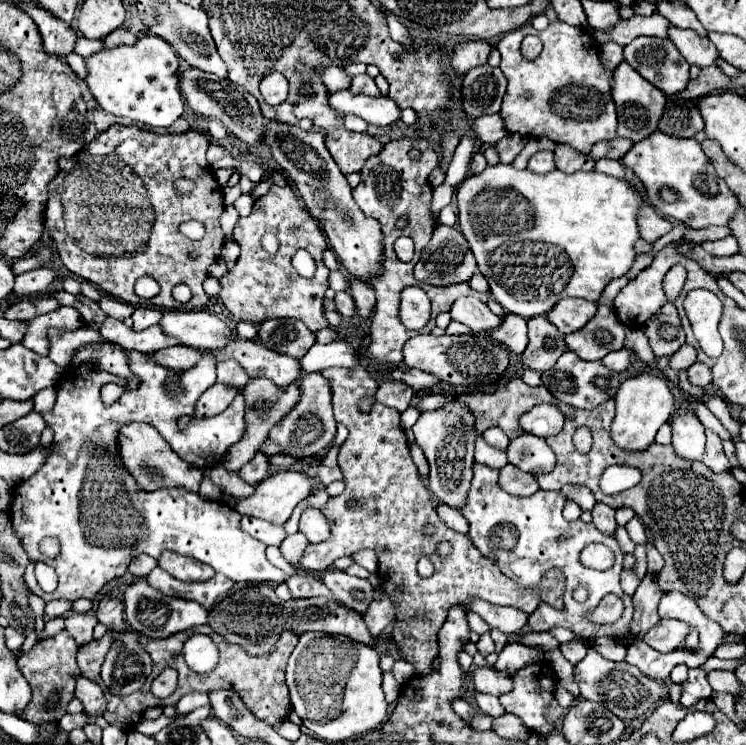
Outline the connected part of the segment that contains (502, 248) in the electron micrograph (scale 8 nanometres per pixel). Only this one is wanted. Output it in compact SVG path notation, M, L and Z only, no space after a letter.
M498 162L496 166L486 166L480 174L468 176L460 184L460 188L458 188L458 222L460 222L462 234L470 242L470 250L476 256L480 272L486 276L486 280L490 284L490 292L492 292L494 300L500 302L502 308L510 314L518 314L522 318L534 318L534 316L546 314L558 300L568 298L568 296L596 302L608 282L624 276L632 268L632 264L636 260L634 246L640 240L638 214L640 214L642 204L644 204L642 194L630 182L608 176L608 174L598 174L594 170L592 172L576 172L576 174L566 174L566 172L560 172L560 170L554 170L550 174L534 174L530 170L516 170L514 166Z

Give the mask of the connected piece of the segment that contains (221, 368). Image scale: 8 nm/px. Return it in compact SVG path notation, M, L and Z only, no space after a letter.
M226 360L226 362L220 362L218 364L218 382L238 390L238 394L242 394L244 386L248 384L248 376L246 372L234 362L234 360Z

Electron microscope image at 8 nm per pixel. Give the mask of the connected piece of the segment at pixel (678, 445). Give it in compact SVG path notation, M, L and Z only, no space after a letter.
M678 410L672 420L672 446L676 456L684 460L702 460L704 454L704 426L702 422L686 410Z

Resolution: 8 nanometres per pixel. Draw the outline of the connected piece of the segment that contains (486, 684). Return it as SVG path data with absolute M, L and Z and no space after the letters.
M488 666L476 668L472 672L472 682L474 682L476 692L486 692L486 694L494 694L494 696L500 696L512 688L510 676L506 672L498 672Z

